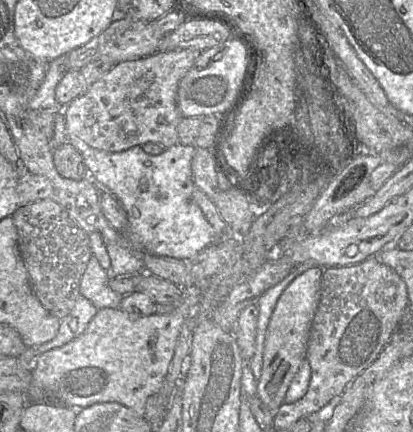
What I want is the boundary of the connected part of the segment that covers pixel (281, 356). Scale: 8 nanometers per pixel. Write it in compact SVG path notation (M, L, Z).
M312 267L296 276L283 290L269 321L266 331L263 365L257 380L257 395L275 416L284 402L287 388L306 358L307 343L313 317L321 295L322 267Z

